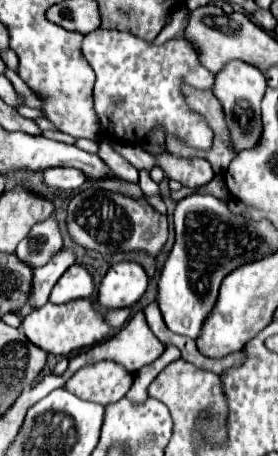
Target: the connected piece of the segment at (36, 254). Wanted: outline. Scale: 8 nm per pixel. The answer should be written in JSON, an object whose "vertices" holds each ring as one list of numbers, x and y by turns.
{"vertices":[[50,216,48,220,36,224,28,238,24,238,18,248,16,248,16,256,26,262,30,268,40,268,44,266,58,250,62,250,62,234,60,234,60,226,54,220,54,216]]}

